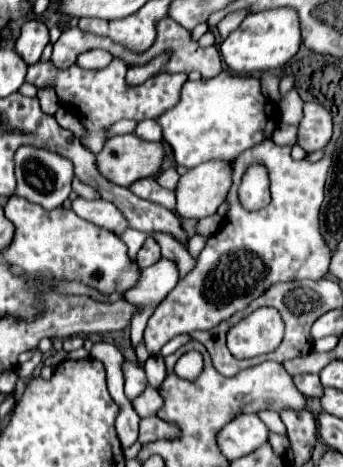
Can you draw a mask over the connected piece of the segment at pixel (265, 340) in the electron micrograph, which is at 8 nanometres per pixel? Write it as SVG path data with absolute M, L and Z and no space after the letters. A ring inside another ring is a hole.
M258 308L226 334L228 350L235 358L253 358L266 352L272 352L280 346L284 338L284 320L276 308Z

